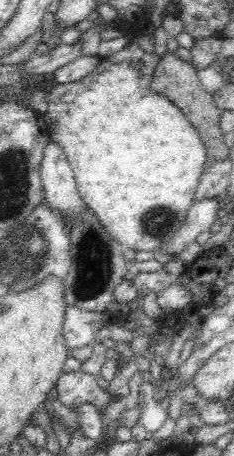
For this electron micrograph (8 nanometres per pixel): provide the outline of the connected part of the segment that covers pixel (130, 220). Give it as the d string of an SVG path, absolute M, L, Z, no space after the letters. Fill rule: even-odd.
M132 34L129 42L118 52L102 58L101 63L89 75L82 77L79 81L71 83L61 83L51 89L46 95L48 110L44 113L44 118L48 125L55 129L53 137L57 140L57 144L63 148L63 152L67 155L70 167L72 168L77 183L79 196L83 202L89 207L89 210L97 216L99 222L124 249L132 249L138 251L153 251L160 249L163 244L170 242L176 231L185 223L187 215L191 207L195 203L195 193L197 193L197 185L201 181L201 177L205 173L205 163L207 163L207 148L203 144L201 137L193 124L187 119L187 116L168 98L151 89L150 83L159 61L159 54L155 51L147 52L143 50L133 39L136 34Z

